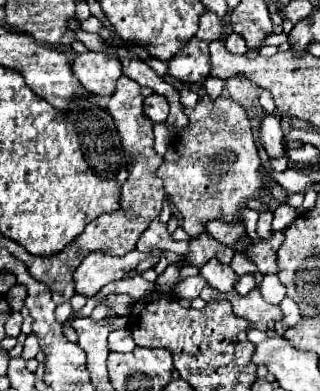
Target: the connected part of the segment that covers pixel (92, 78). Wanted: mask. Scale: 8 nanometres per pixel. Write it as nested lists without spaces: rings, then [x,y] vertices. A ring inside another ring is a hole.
[[[85,52],[73,62],[73,74],[91,94],[109,98],[117,86],[117,78],[121,76],[121,62],[111,54]]]

